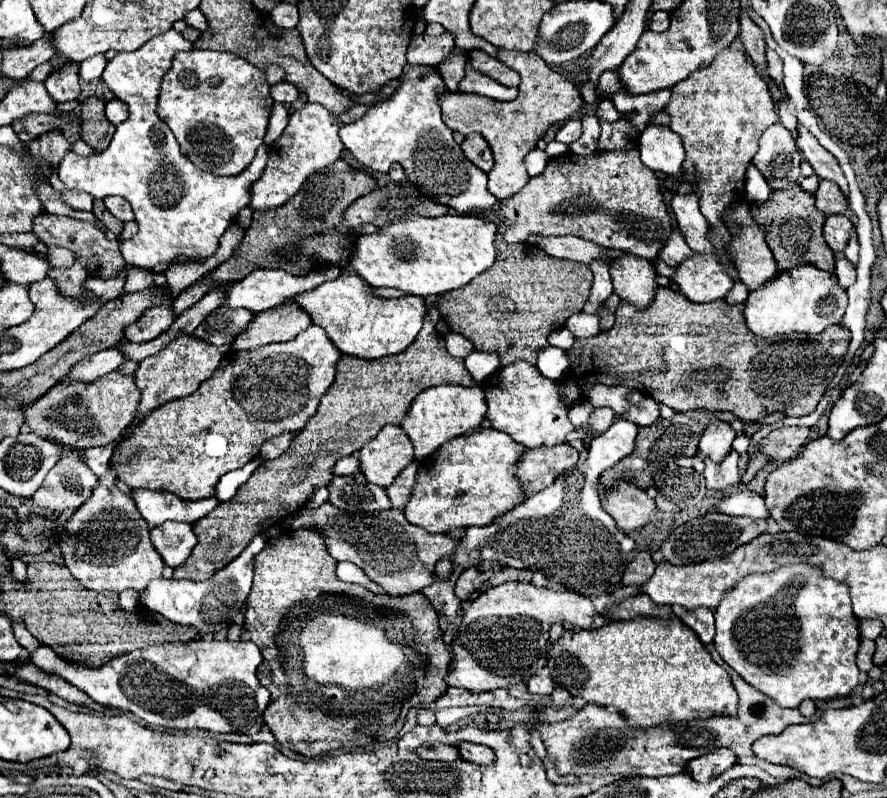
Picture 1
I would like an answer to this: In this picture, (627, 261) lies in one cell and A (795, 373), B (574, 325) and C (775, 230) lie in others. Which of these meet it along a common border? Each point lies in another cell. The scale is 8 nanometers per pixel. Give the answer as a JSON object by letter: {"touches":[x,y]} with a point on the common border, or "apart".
{"A":{"touches":[641,307]},"B":"apart","C":"apart"}

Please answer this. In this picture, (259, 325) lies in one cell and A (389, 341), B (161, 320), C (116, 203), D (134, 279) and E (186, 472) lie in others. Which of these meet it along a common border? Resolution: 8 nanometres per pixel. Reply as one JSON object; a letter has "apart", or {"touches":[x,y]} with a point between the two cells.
{"A":{"touches":[302,309]},"B":"apart","C":"apart","D":"apart","E":{"touches":[272,342]}}

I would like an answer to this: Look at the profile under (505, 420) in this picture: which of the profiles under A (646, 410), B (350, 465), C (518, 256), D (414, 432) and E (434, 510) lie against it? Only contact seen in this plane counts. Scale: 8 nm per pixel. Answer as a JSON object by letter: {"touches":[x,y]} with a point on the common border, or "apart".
{"A":"apart","B":"apart","C":{"touches":[517,361]},"D":{"touches":[486,403]},"E":{"touches":[506,432]}}

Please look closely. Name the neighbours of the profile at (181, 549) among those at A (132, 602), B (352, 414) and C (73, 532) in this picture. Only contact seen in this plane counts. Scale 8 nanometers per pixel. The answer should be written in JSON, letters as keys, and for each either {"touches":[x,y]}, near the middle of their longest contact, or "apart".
{"A":"apart","B":{"touches":[192,548]},"C":{"touches":[155,549]}}

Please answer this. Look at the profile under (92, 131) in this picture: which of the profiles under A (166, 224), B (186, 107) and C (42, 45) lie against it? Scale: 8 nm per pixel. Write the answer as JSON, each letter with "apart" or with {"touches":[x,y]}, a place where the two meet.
{"A":{"touches":[111,139]},"B":"apart","C":"apart"}

